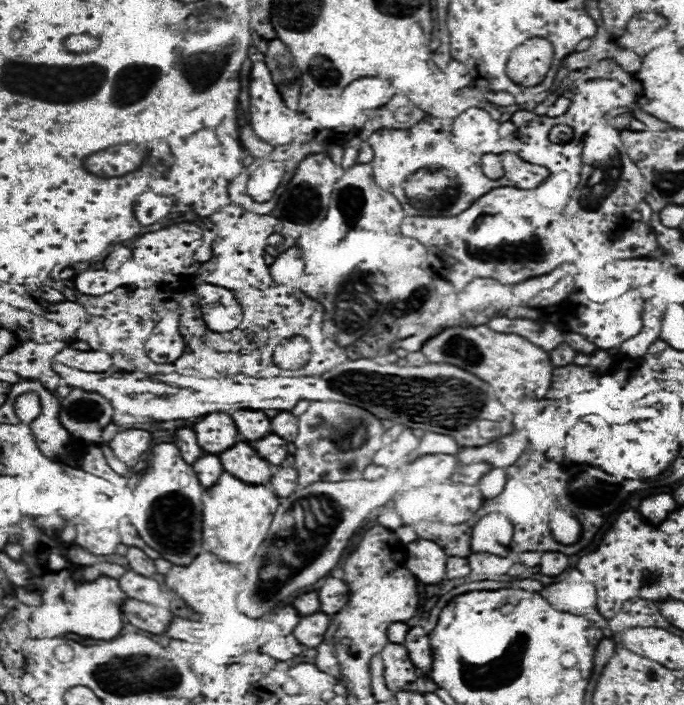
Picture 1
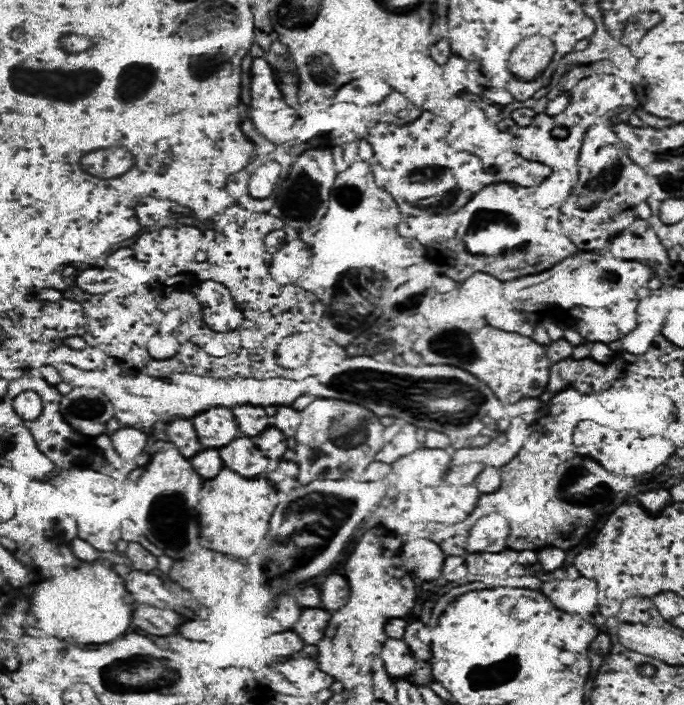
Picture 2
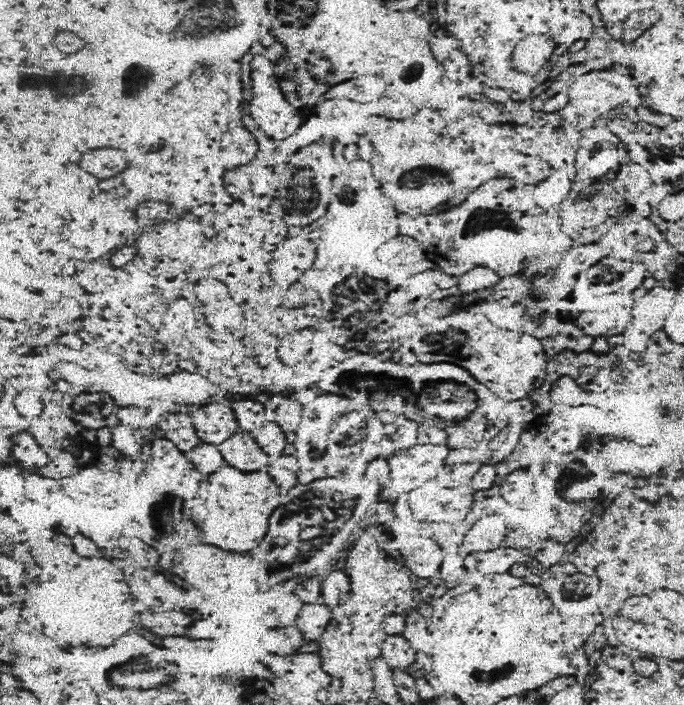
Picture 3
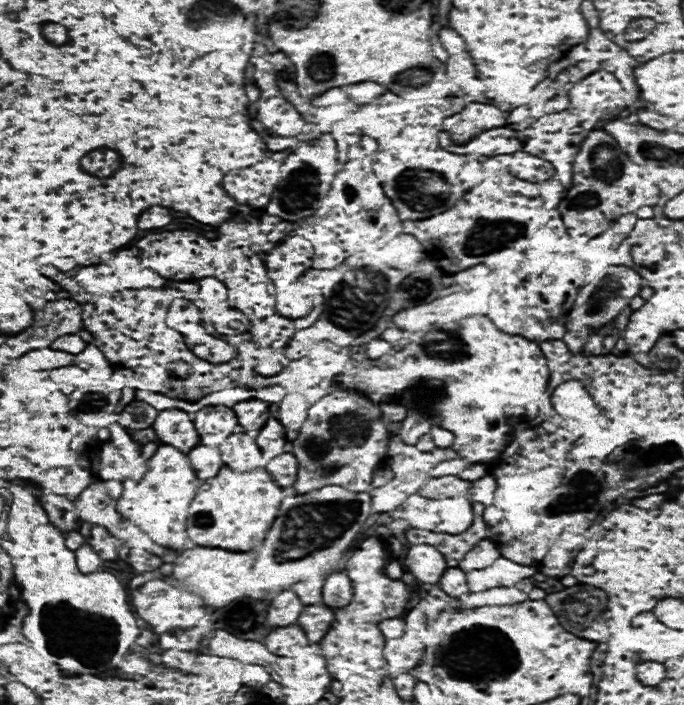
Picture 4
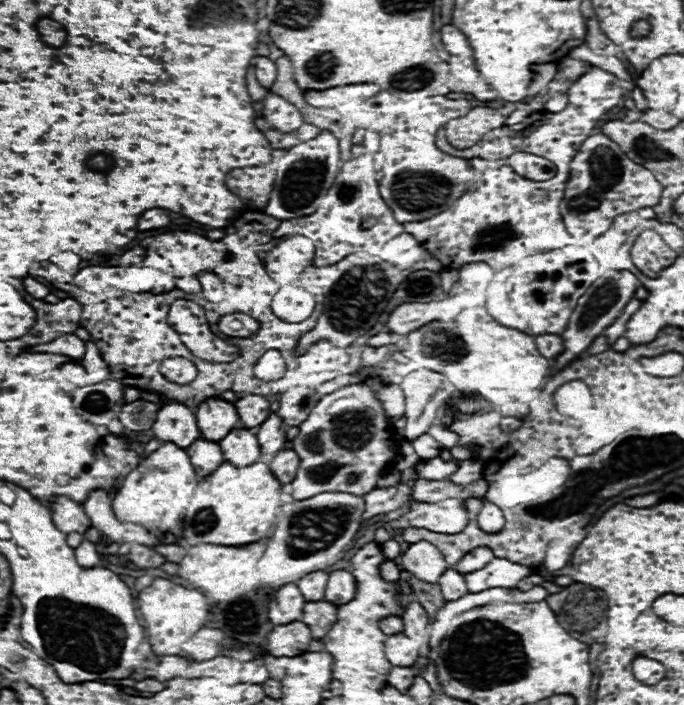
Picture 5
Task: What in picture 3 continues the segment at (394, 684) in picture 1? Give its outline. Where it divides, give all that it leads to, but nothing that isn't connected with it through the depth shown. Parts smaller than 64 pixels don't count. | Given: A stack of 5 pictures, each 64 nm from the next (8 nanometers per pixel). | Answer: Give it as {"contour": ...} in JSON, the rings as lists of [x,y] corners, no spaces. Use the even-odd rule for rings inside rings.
{"contour":[[[386,638],[382,644],[382,658],[392,670],[408,670],[416,664],[418,654],[404,638]]]}

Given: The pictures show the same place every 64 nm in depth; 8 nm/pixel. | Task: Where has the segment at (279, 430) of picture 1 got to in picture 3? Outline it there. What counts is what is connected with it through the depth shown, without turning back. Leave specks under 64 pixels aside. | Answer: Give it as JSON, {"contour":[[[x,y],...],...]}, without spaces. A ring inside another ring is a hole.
{"contour":[[[296,396],[286,398],[274,412],[274,422],[284,430],[284,432],[296,432],[300,422],[302,422],[302,404],[298,402]]]}

